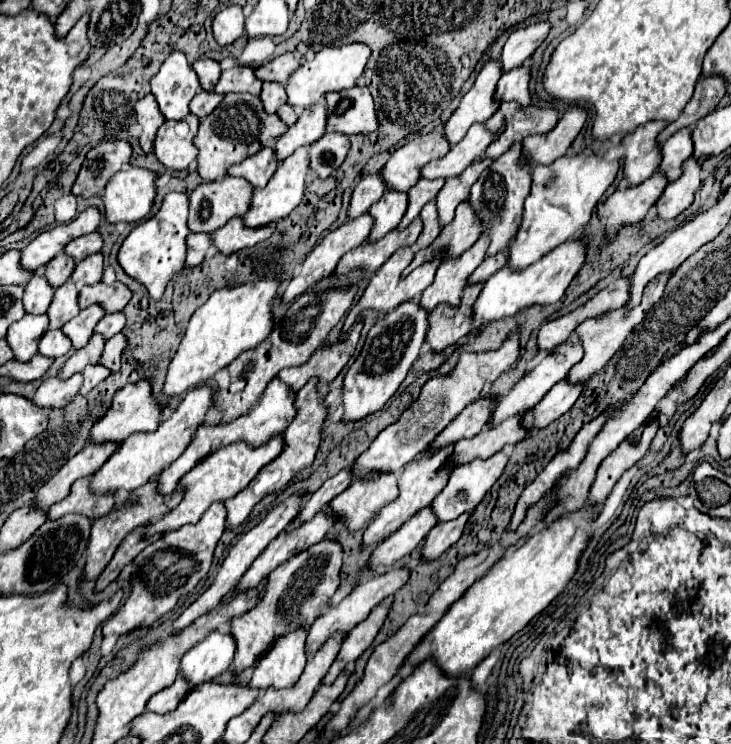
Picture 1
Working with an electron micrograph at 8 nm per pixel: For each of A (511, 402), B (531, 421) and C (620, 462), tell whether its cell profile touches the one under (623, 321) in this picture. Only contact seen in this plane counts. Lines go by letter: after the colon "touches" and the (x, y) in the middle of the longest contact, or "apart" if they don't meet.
A: touches (583, 353)
B: touches (575, 380)
C: apart

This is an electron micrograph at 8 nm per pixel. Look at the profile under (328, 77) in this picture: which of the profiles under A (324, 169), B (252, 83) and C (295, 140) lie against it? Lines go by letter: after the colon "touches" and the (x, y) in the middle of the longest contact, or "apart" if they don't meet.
A: apart
B: apart
C: touches (314, 103)

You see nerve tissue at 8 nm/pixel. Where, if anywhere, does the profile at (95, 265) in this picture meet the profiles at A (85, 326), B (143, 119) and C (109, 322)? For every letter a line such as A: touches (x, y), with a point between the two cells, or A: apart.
A: apart
B: apart
C: apart

